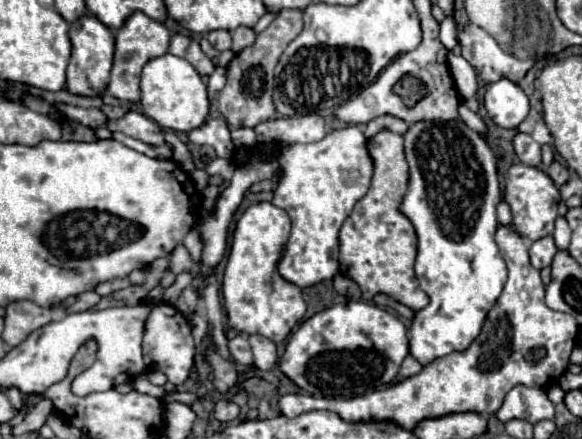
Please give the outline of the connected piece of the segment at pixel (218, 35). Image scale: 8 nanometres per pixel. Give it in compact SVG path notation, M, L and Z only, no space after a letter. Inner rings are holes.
M214 30L214 32L210 32L206 38L208 38L208 42L210 42L218 52L230 50L232 36L230 36L230 32L228 32L228 30Z

